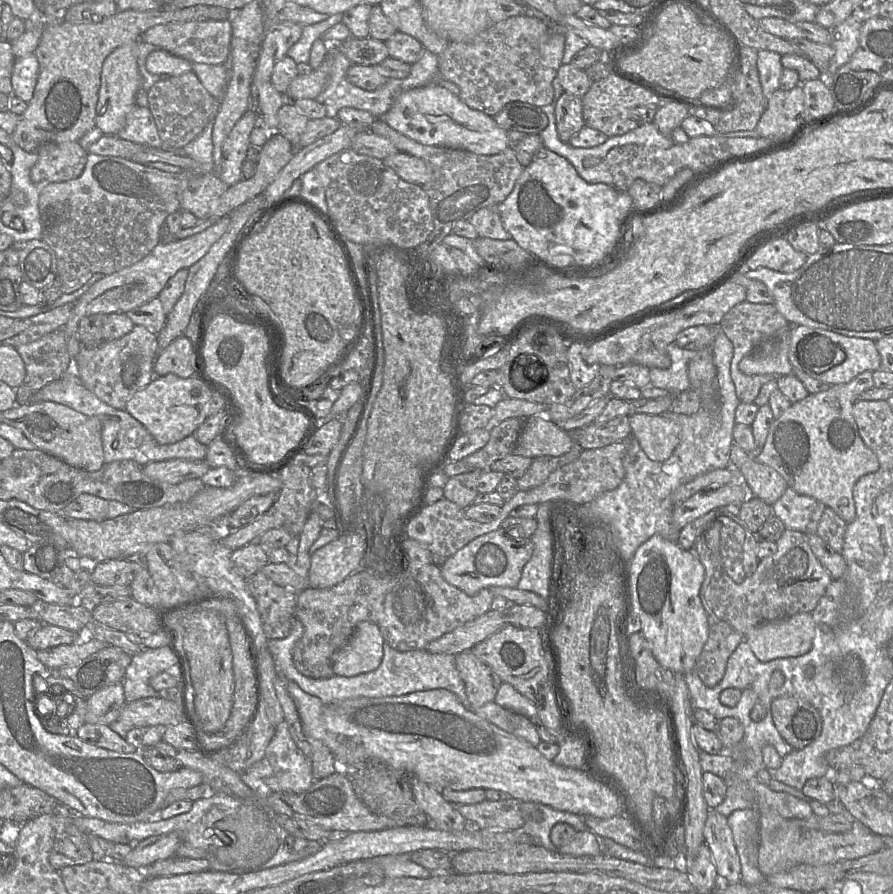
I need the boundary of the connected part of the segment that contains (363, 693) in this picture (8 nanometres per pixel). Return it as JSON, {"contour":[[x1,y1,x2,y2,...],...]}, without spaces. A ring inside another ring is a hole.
{"contour":[[294,616,292,617,290,634,285,638,270,639,268,648,273,656,277,673,281,674,288,682,297,683,302,690,318,697,325,704,339,703,358,697,382,698,402,696,418,691,445,689,455,694,462,705,467,710,472,711,466,695,464,681,455,665,454,655,429,653,425,650,398,651,384,641,384,654,381,664,374,671,354,677,333,675,330,678,314,679,301,674,296,669,292,658,292,650,303,633,303,624]]}

